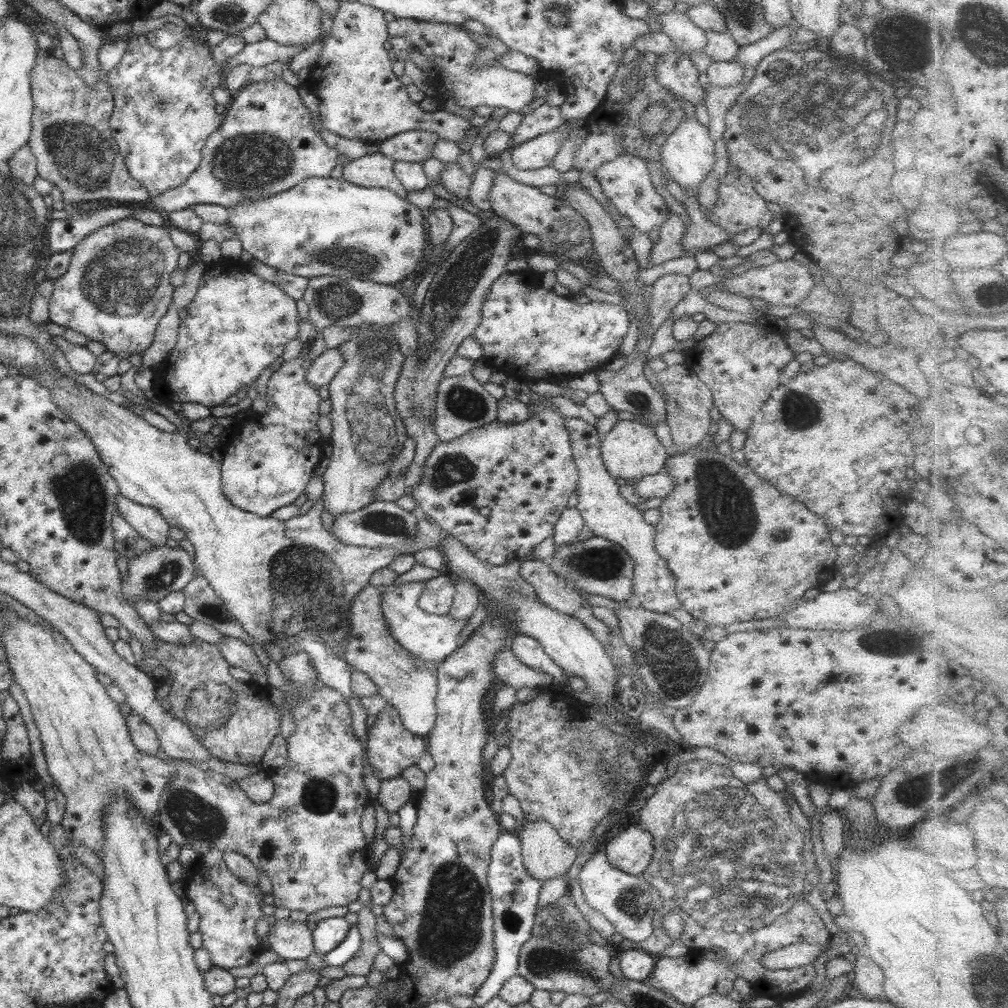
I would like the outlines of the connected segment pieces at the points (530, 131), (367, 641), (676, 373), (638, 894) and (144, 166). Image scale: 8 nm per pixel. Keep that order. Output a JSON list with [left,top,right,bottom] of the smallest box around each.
[[512,103,563,148],[344,585,438,738],[654,363,713,452],[578,850,662,943],[106,26,225,196]]

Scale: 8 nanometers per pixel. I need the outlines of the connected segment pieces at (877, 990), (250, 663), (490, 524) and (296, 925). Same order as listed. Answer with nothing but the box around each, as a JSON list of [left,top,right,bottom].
[[851,956,885,999],[217,635,266,675],[408,408,579,566],[266,918,313,961]]

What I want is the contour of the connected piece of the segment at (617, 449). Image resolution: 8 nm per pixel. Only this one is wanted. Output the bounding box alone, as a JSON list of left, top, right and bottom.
[601,420,671,479]

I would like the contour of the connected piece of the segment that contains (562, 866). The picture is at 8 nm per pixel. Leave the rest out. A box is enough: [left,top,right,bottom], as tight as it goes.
[518,820,579,880]

